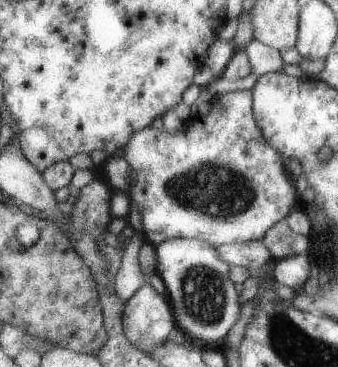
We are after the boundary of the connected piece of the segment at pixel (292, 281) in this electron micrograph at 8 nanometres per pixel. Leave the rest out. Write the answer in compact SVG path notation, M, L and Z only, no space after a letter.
M306 254L290 256L273 262L274 280L281 285L301 291L310 276L310 261Z

